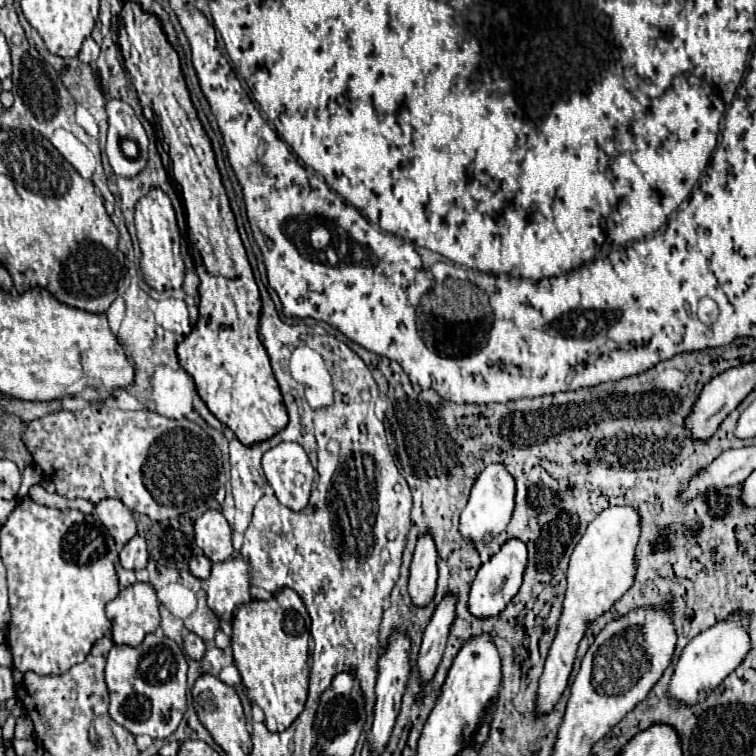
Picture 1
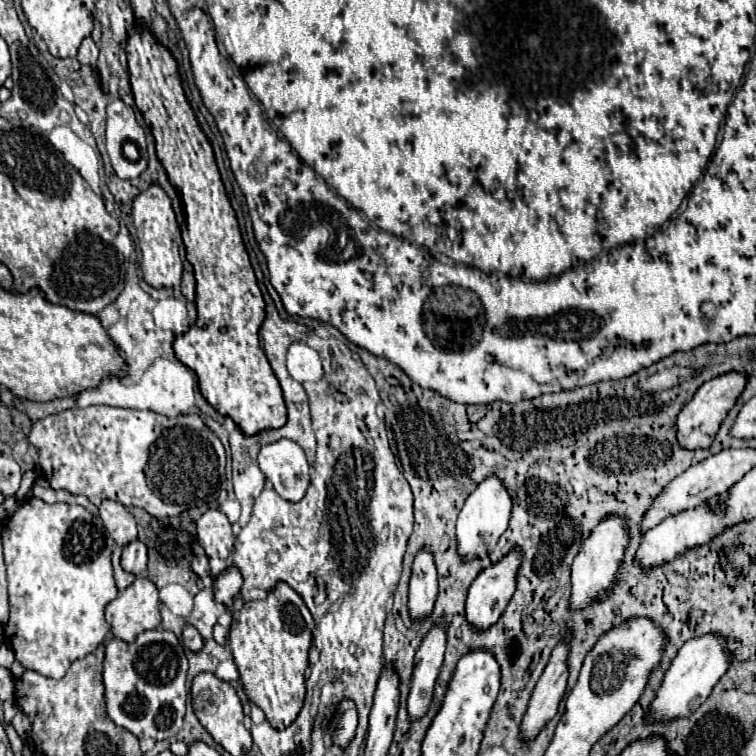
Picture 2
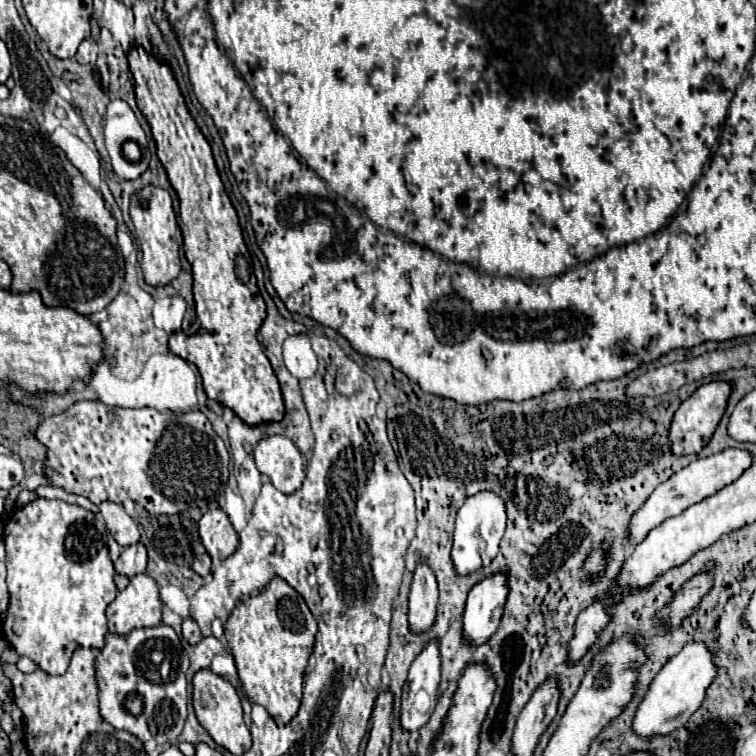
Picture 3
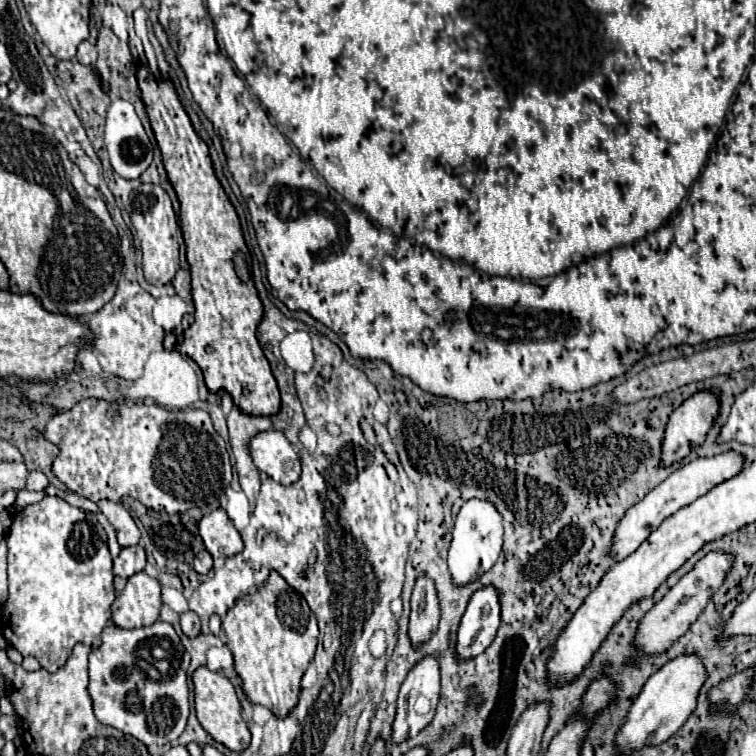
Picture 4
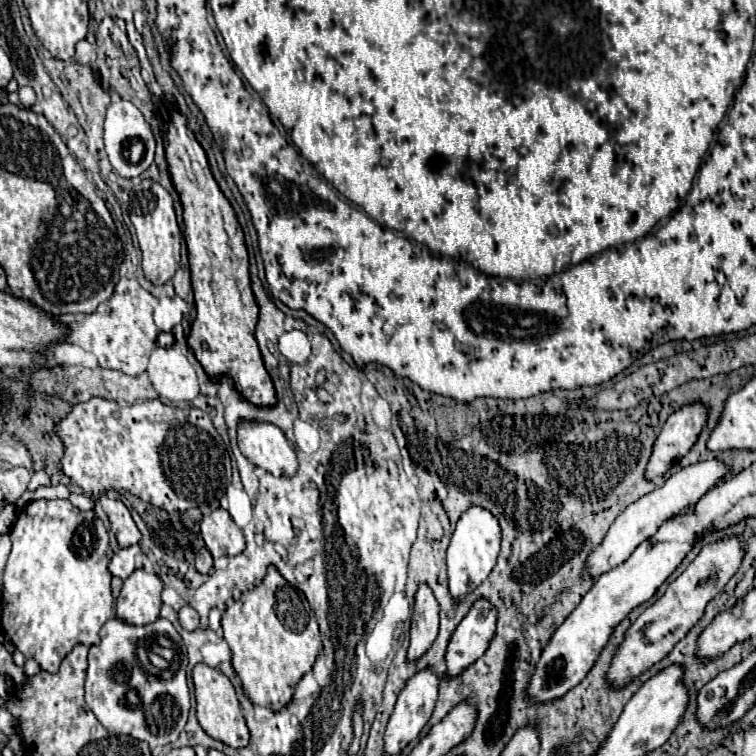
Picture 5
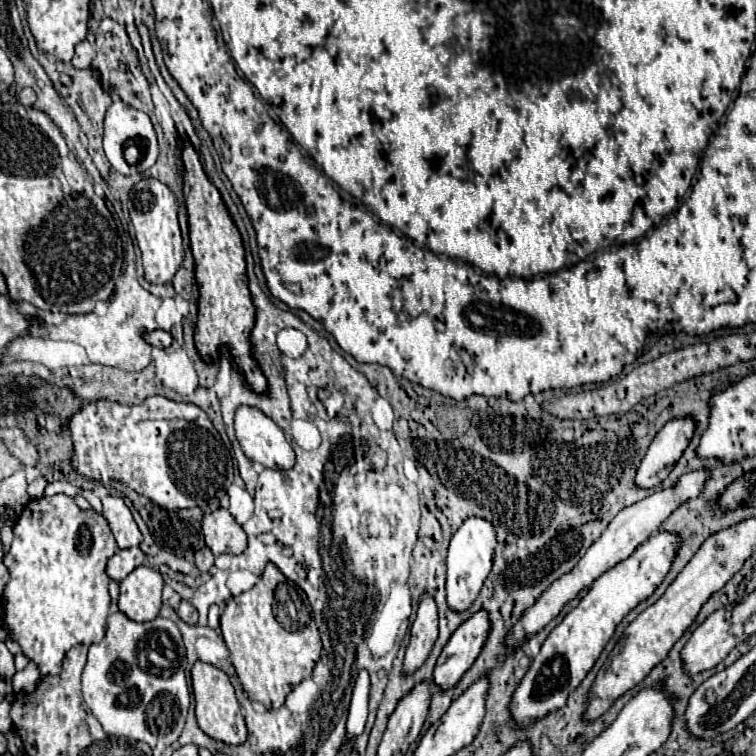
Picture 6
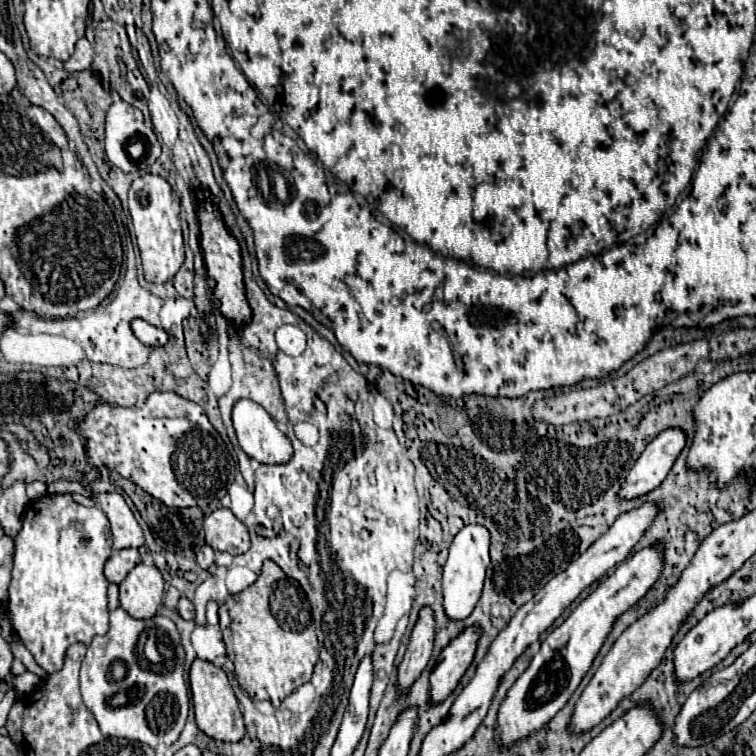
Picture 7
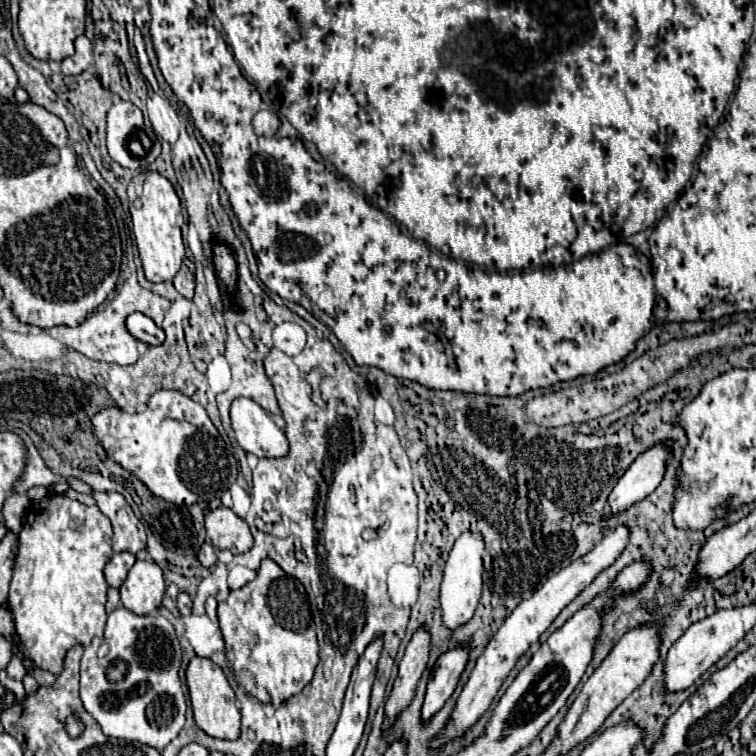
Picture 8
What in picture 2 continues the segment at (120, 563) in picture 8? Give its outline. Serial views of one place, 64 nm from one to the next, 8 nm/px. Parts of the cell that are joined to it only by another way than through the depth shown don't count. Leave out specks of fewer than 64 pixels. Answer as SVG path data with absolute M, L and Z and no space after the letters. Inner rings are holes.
M134 540L122 548L122 568L126 572L138 574L146 570L146 564L148 564L148 552L140 540Z

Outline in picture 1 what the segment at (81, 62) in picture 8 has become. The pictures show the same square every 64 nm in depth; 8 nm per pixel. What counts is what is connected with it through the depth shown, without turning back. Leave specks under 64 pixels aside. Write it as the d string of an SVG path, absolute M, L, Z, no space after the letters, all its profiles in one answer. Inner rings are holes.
M88 36L88 38L84 40L84 44L82 44L82 50L80 50L78 58L80 58L82 62L86 62L86 64L90 64L90 66L94 66L94 62L96 62L98 54L100 54L100 46L98 46L98 44Z

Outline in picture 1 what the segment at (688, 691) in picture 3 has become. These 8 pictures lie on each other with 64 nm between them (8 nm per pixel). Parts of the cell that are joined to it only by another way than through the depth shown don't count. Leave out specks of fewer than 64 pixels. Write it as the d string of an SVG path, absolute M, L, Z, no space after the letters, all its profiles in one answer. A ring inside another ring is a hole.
M736 610L736 612L730 612L726 616L726 620L714 624L712 628L700 632L696 638L692 638L690 644L684 648L684 652L682 652L682 656L678 660L676 672L672 676L672 682L670 682L672 698L680 700L682 704L698 704L730 672L734 672L742 664L742 660L746 658L746 654L752 648L748 626L750 626L750 614Z

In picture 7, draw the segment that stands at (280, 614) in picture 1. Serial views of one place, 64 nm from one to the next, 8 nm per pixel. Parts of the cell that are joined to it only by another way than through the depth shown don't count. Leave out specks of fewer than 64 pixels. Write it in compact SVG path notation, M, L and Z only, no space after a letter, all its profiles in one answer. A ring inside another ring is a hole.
M272 560L264 562L258 580L252 586L240 594L230 596L220 606L220 628L224 634L228 658L236 668L238 684L250 694L252 700L270 700L274 708L278 708L292 690L310 680L312 670L319 661L320 644L316 638L314 620L310 616L310 602L300 584L288 578Z

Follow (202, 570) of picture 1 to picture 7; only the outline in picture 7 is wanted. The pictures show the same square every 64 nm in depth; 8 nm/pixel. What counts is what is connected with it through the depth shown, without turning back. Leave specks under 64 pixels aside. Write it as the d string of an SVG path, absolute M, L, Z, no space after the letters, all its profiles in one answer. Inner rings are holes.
M202 546L202 548L198 550L198 554L196 554L196 562L198 562L200 568L208 570L208 568L214 564L214 550L212 550L210 546Z

